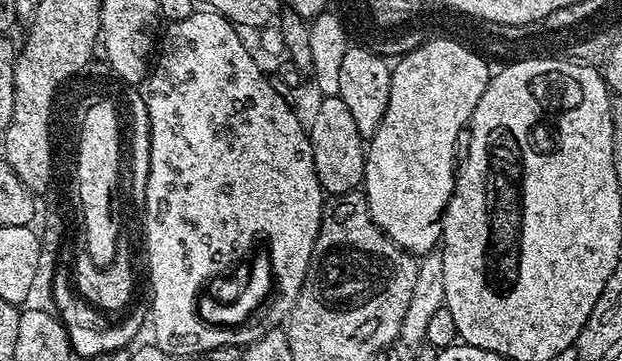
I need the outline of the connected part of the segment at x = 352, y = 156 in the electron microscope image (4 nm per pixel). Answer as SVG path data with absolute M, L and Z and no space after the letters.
M328 95L317 101L319 103L314 111L314 120L308 123L316 177L327 196L357 192L366 177L366 147L360 129L356 129L356 121L348 105L344 105L344 101L337 95Z

